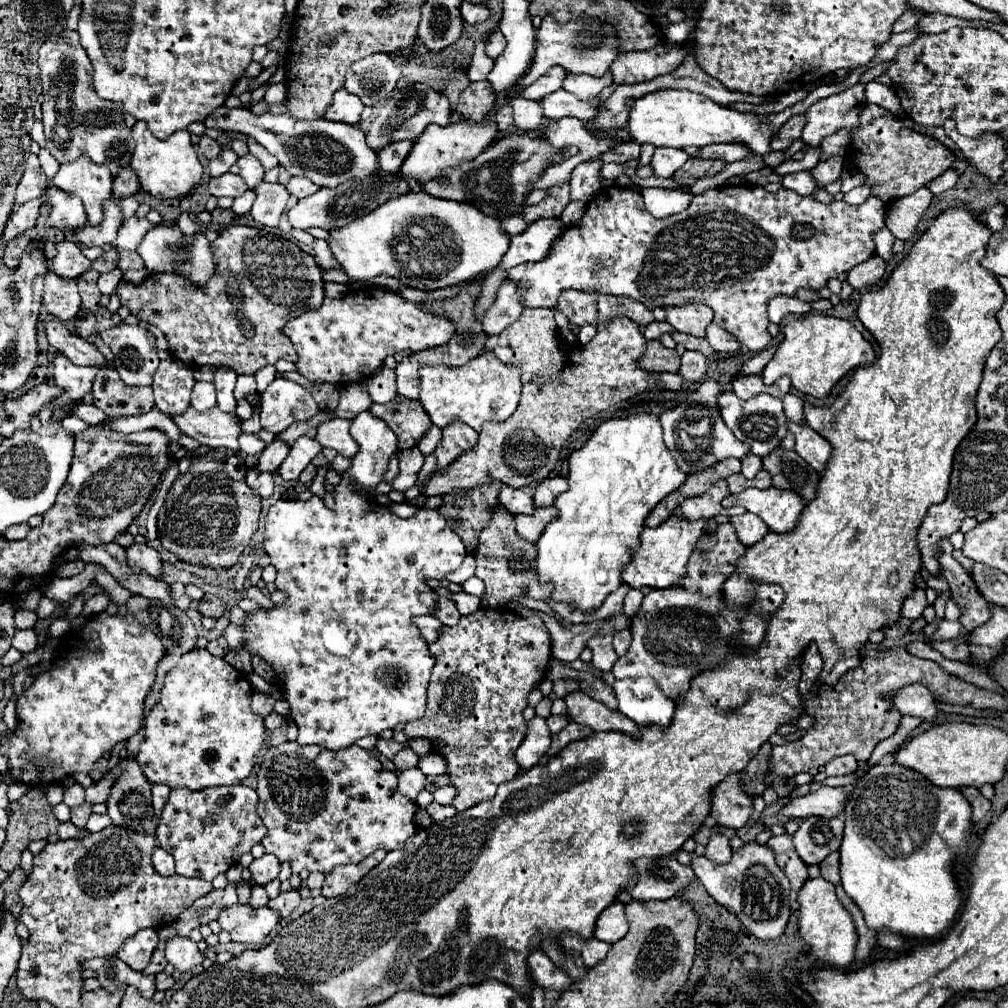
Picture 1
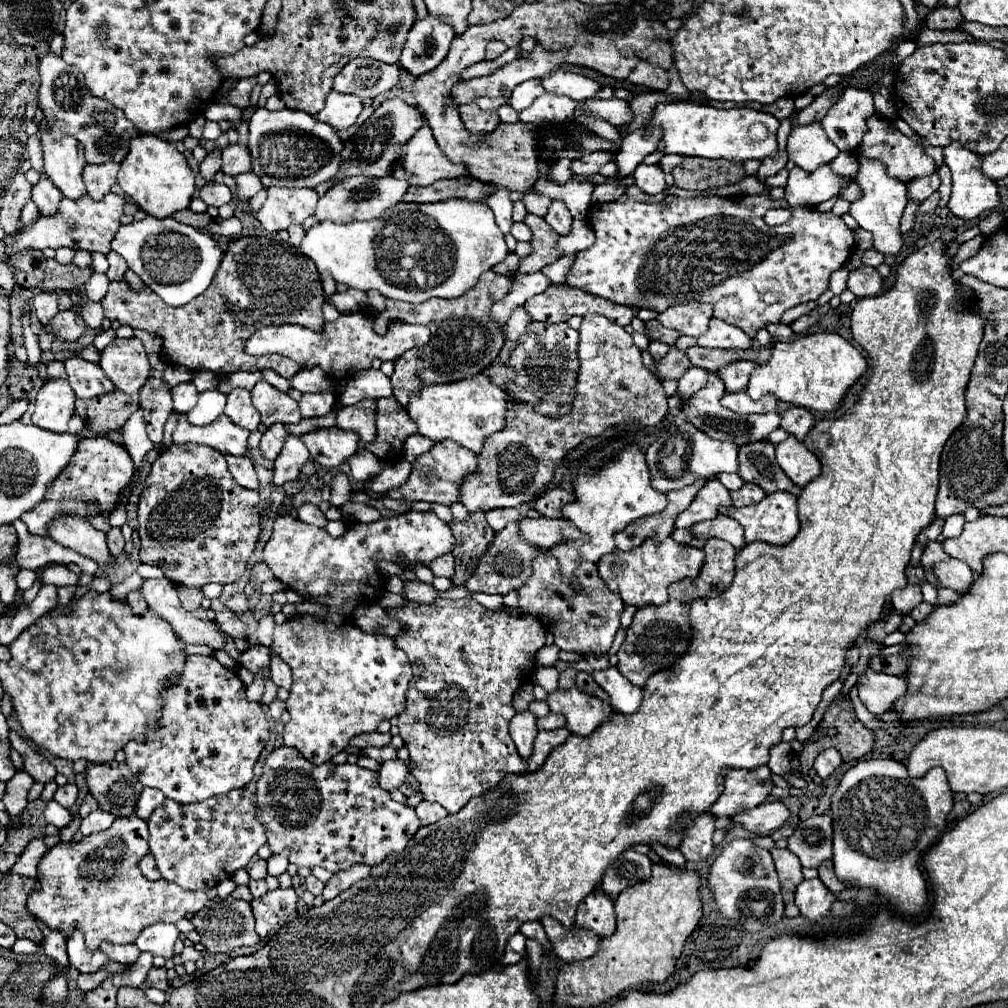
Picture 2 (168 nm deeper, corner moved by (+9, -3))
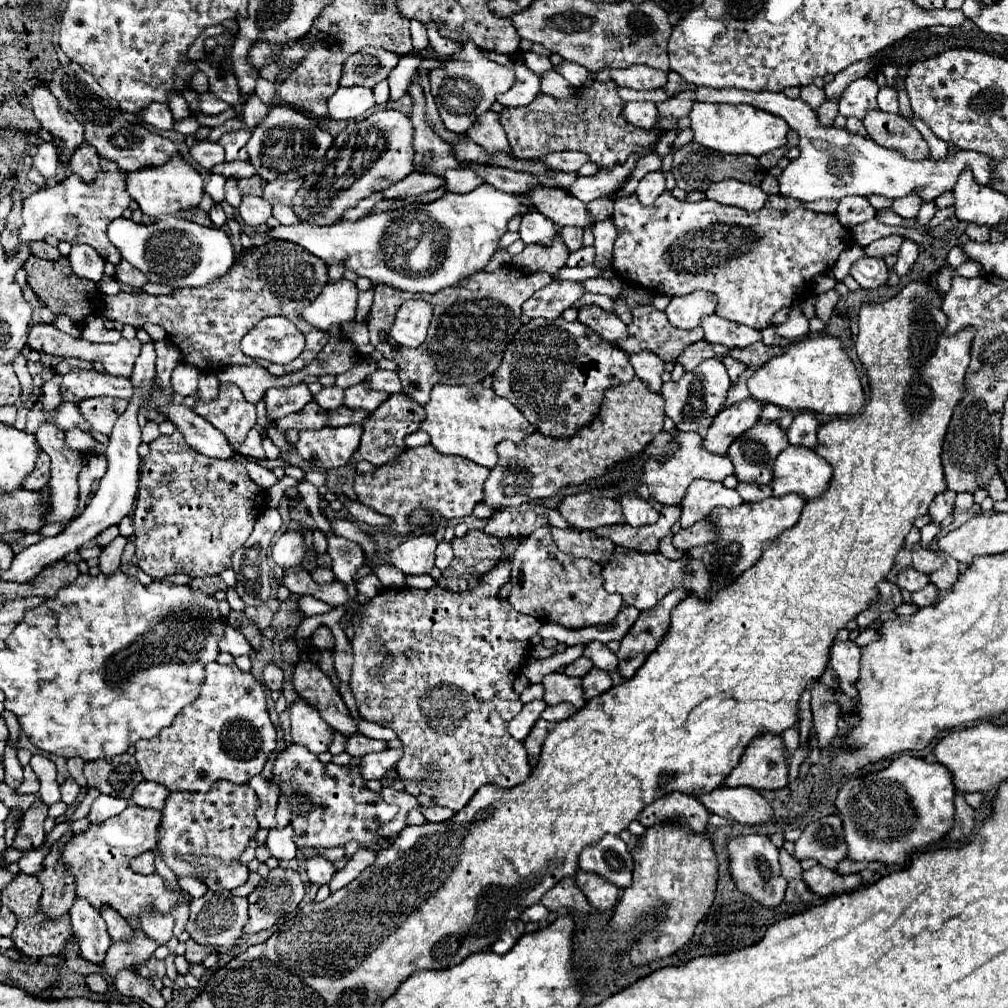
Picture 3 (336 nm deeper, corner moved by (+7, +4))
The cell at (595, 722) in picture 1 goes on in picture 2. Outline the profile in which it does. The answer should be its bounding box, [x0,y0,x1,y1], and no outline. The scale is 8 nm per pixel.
[548,688,612,736]

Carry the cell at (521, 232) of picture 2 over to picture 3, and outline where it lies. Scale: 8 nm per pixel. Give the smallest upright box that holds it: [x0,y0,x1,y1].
[518,211,562,247]

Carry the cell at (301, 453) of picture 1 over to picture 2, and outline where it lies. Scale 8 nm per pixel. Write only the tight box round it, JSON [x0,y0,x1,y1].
[274,436,310,486]

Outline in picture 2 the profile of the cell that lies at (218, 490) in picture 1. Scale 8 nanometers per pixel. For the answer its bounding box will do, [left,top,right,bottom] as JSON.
[138,444,260,588]

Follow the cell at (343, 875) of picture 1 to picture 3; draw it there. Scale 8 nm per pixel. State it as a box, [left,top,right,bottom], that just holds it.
[330,849,376,891]

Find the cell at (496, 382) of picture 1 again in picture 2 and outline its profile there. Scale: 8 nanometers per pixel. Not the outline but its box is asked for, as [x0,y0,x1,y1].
[406,374,506,454]

